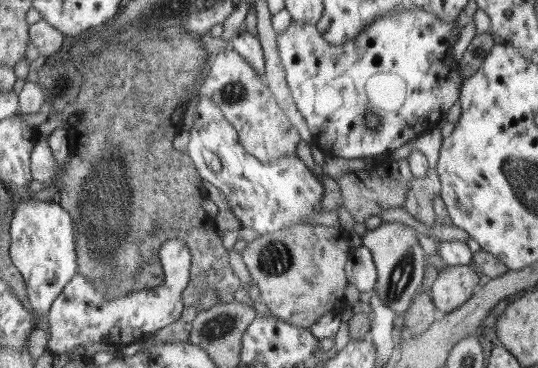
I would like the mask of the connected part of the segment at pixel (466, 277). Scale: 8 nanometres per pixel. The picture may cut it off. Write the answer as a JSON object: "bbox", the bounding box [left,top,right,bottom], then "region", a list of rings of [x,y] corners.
{"bbox":[430,265,477,315],"region":[[[467,265],[447,267],[438,272],[430,287],[431,300],[443,315],[469,300],[477,287],[477,271]]]}

